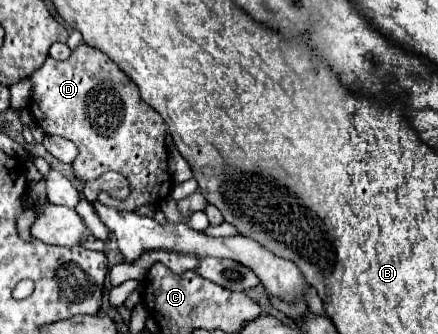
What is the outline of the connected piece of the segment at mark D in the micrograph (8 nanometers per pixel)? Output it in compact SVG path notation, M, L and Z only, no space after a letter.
M78 46L66 62L46 58L44 66L30 76L34 96L30 112L46 134L72 140L79 153L72 164L80 180L96 180L104 172L120 172L130 184L130 196L116 200L98 194L98 202L118 210L136 210L170 196L174 182L168 174L168 148L164 144L166 124L160 114L142 102L138 86L100 50Z

